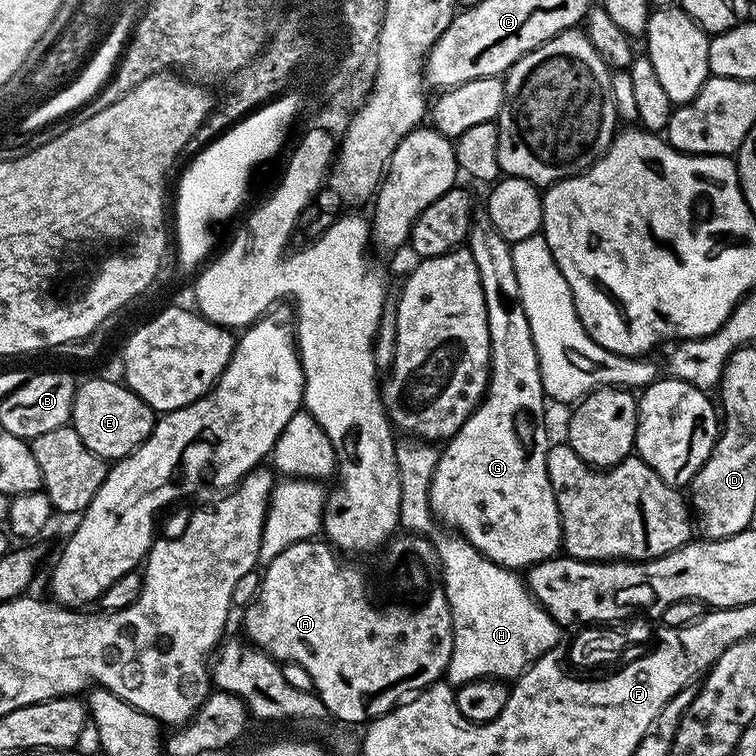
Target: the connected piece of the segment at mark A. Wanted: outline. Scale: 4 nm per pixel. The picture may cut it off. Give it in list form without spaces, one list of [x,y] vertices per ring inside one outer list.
[[[393,535],[388,543],[379,549],[375,557],[377,560],[372,564],[372,588],[364,584],[363,574],[354,565],[347,564],[344,561],[347,559],[337,555],[331,544],[320,538],[298,541],[282,550],[276,558],[266,564],[262,572],[260,588],[256,592],[256,599],[243,609],[245,632],[243,635],[260,651],[268,653],[273,660],[302,666],[302,670],[310,674],[313,689],[326,706],[328,716],[345,726],[357,726],[356,724],[364,726],[380,716],[385,716],[391,708],[396,707],[405,698],[437,683],[448,671],[448,663],[452,657],[452,615],[444,593],[437,545],[435,548],[430,541],[423,540],[420,536],[400,535]]]

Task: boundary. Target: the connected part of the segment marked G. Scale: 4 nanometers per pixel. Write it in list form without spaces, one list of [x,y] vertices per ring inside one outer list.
[[[487,211],[475,213],[466,247],[478,266],[478,278],[486,298],[486,322],[490,330],[488,390],[477,408],[469,414],[468,421],[443,445],[429,484],[429,506],[437,521],[449,524],[450,529],[470,541],[495,564],[513,570],[527,570],[533,564],[551,560],[562,548],[556,493],[552,491],[548,477],[550,439],[544,425],[546,397],[540,363],[518,290],[518,274],[514,274],[512,245],[498,234],[498,230],[494,230],[494,222],[490,222]]]

